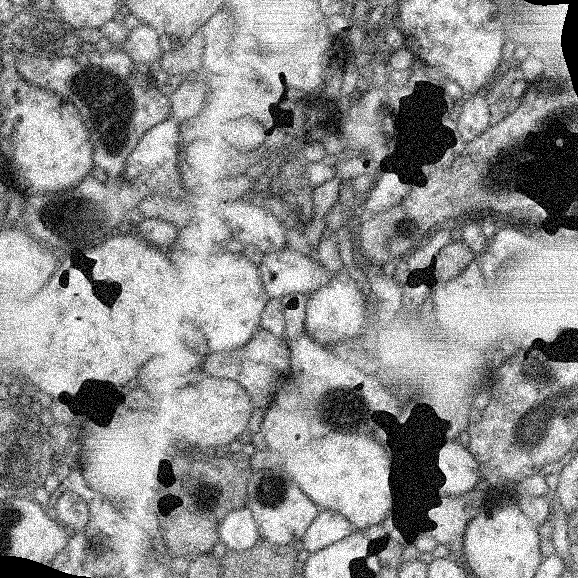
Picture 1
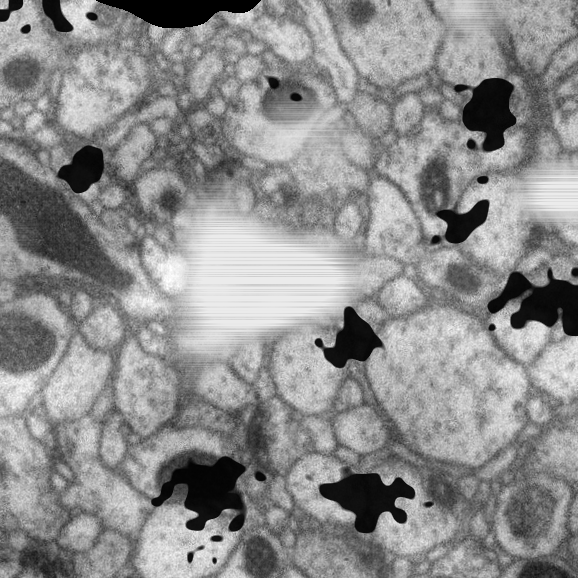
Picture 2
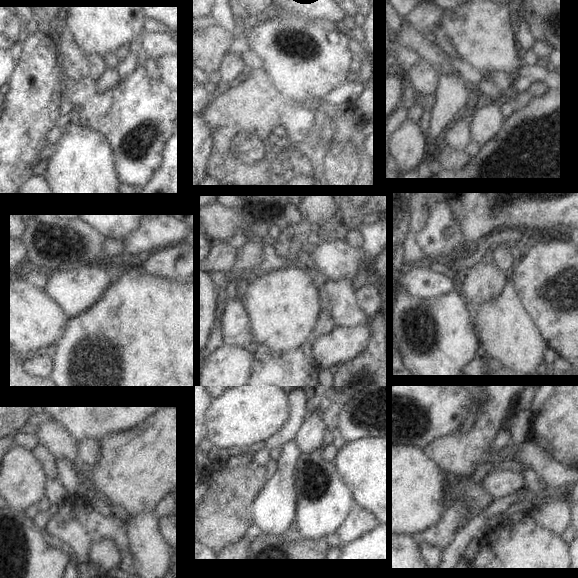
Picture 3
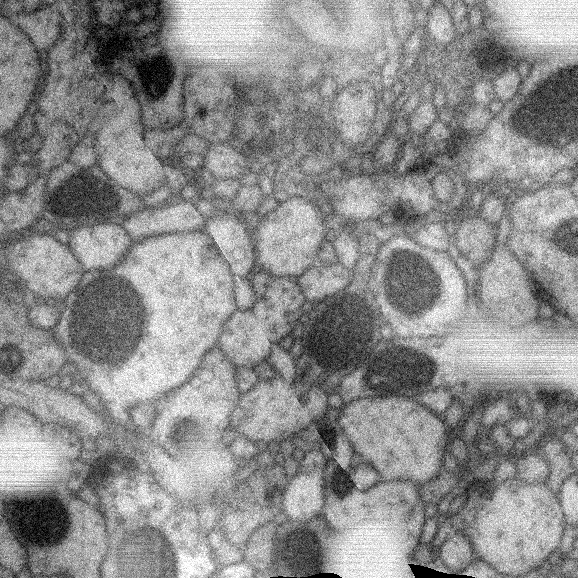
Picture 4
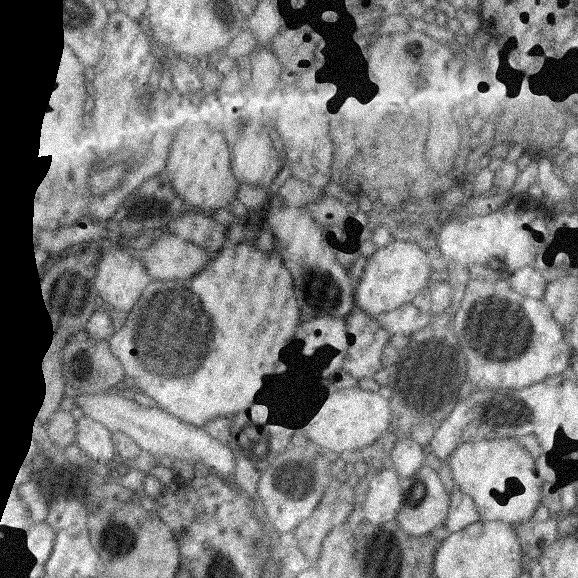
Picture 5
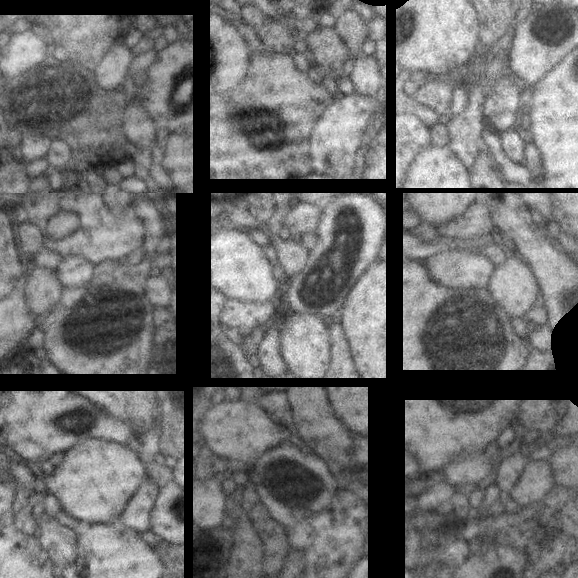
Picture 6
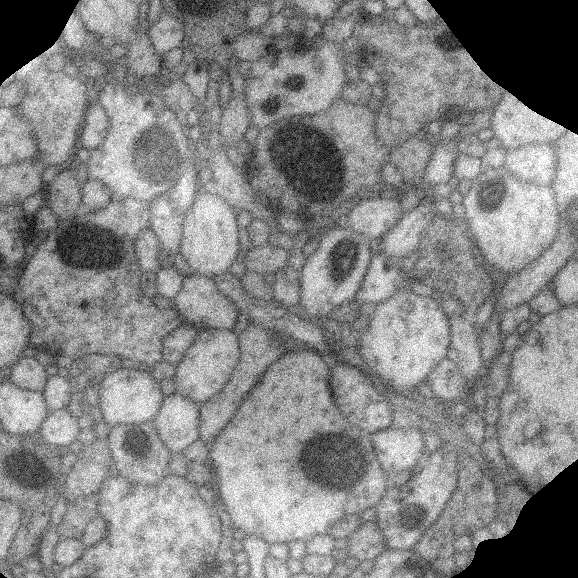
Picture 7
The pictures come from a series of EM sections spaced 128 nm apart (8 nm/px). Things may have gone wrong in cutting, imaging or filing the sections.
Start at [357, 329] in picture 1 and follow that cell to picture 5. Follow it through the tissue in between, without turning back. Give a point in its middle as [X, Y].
[407, 321]

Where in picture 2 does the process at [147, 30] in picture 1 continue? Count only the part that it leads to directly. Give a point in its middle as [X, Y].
[403, 117]

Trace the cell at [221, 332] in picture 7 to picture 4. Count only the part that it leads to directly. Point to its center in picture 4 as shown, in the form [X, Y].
[250, 338]

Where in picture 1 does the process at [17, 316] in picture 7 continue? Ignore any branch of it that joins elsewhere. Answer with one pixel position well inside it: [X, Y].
[352, 473]

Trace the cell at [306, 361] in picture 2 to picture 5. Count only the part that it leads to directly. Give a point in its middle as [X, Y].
[398, 272]

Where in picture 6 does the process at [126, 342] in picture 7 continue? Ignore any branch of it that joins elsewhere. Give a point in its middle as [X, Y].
[100, 334]

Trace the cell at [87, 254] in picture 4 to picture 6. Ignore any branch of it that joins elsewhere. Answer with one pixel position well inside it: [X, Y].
[457, 268]

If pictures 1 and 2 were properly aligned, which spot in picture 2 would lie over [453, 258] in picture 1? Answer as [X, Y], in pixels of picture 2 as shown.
[100, 320]

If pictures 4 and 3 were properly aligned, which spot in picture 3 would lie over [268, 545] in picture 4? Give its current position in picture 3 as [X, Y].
[250, 553]

